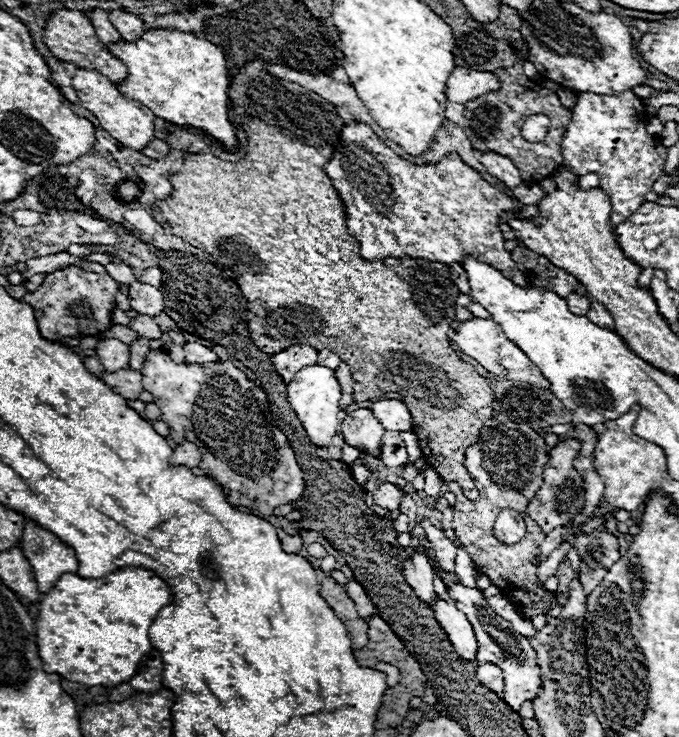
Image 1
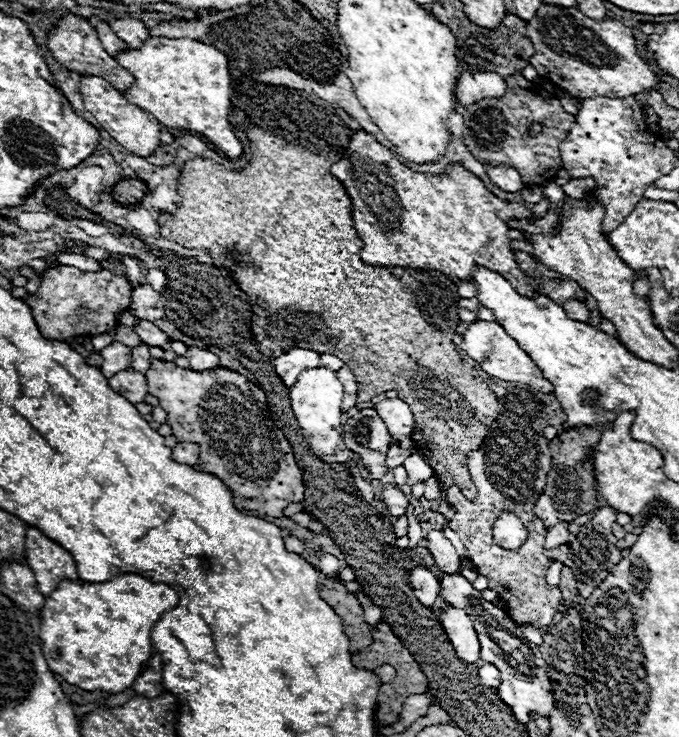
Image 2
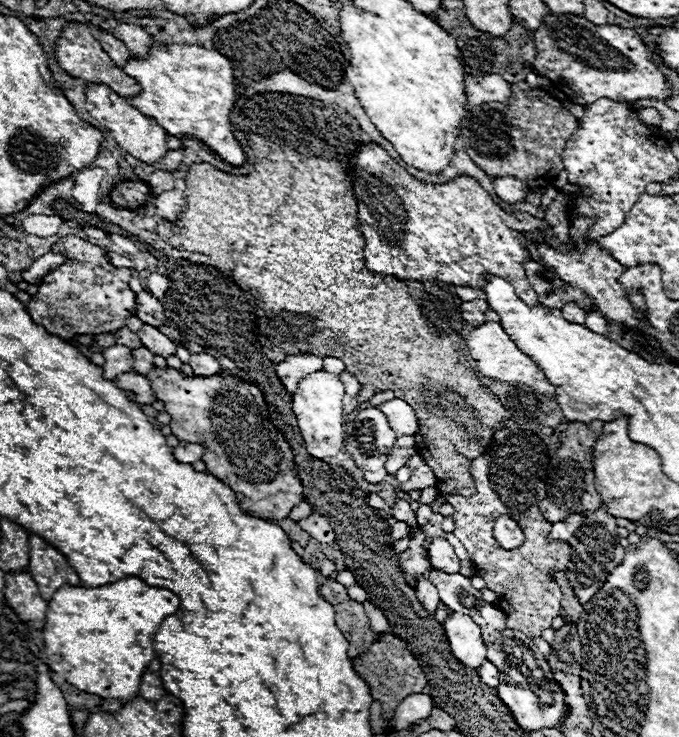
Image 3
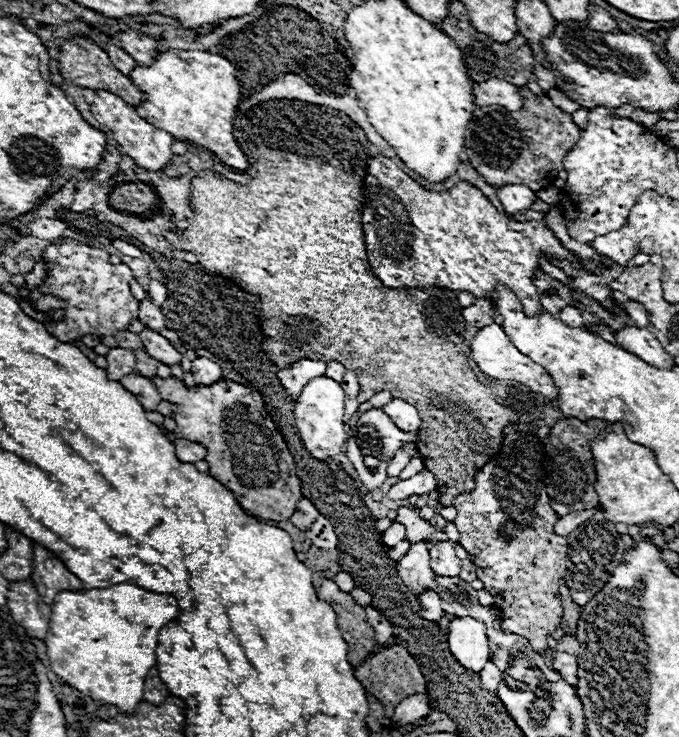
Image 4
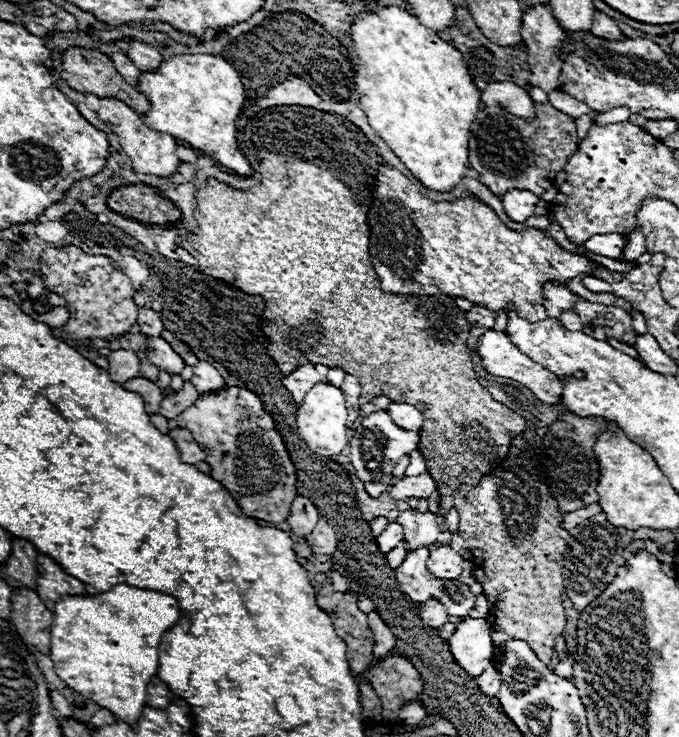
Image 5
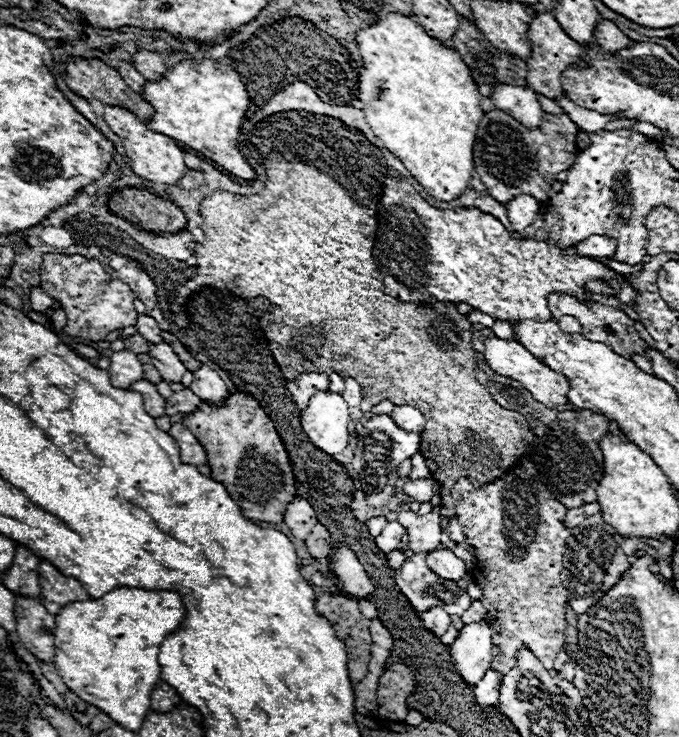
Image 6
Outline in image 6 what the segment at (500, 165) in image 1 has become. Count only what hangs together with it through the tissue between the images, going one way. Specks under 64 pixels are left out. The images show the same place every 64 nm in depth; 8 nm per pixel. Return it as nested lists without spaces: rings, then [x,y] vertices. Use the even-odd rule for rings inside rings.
[[[520,194],[520,196],[512,198],[506,204],[506,212],[508,212],[508,218],[510,218],[514,230],[530,226],[532,220],[538,216],[538,208],[540,208],[540,202],[530,194]]]

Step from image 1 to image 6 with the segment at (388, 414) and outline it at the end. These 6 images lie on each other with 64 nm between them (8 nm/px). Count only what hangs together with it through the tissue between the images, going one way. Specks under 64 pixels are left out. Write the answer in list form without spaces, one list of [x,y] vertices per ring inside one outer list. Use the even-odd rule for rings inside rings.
[[[394,406],[394,410],[390,412],[390,418],[394,418],[394,422],[398,422],[398,426],[402,426],[402,430],[414,430],[416,434],[420,434],[424,430],[426,418],[424,414],[414,408],[414,406]]]

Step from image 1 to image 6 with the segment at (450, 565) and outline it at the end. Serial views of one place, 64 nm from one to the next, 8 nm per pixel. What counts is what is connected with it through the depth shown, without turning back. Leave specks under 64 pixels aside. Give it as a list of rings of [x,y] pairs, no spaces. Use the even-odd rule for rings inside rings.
[[[448,548],[432,550],[426,558],[426,564],[430,566],[430,570],[434,570],[436,576],[446,578],[446,580],[460,580],[466,574],[464,562],[456,558],[454,552]]]

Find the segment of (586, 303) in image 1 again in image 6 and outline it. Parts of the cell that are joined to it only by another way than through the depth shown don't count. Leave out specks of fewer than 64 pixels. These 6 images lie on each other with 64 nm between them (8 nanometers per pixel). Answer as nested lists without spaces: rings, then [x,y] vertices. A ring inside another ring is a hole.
[[[562,316],[562,318],[558,320],[558,326],[562,326],[562,330],[566,330],[568,334],[574,334],[574,332],[580,332],[580,330],[582,330],[580,322],[578,322],[574,316]]]

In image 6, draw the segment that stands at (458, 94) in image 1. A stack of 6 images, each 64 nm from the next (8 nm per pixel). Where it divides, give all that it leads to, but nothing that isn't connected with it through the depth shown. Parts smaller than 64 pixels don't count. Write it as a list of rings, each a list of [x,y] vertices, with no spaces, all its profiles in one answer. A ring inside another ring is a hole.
[[[496,84],[490,94],[490,102],[496,108],[506,110],[512,118],[526,124],[526,128],[540,126],[542,108],[536,100],[536,94],[524,86],[510,86],[510,84]]]

